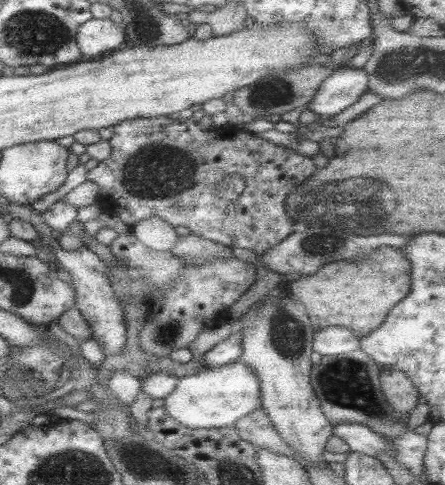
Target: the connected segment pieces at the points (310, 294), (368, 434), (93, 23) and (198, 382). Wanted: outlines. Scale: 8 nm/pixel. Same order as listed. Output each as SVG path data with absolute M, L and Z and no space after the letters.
M384 246L371 252L368 256L362 256L359 261L331 262L318 269L311 276L286 283L288 296L301 305L303 311L309 316L314 328L321 329L327 326L341 326L351 330L356 336L364 337L370 334L378 325L386 320L390 309L408 296L411 289L411 268L408 259L396 248Z
M358 423L333 425L333 435L341 438L349 450L377 458L379 452L391 451L390 445L369 426Z
M90 19L78 28L76 42L84 56L100 56L124 46L123 24L108 19Z
M242 361L206 368L179 379L176 388L164 398L167 415L188 428L226 428L262 408L260 384Z

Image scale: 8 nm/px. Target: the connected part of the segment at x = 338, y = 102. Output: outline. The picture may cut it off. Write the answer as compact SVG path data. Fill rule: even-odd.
M344 67L331 71L320 84L308 109L319 116L336 116L356 103L368 89L368 75L363 69Z

